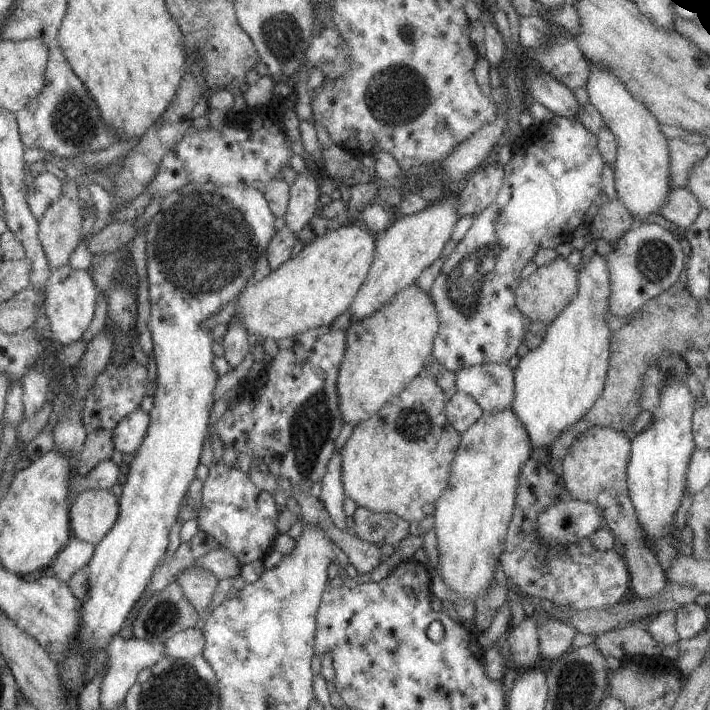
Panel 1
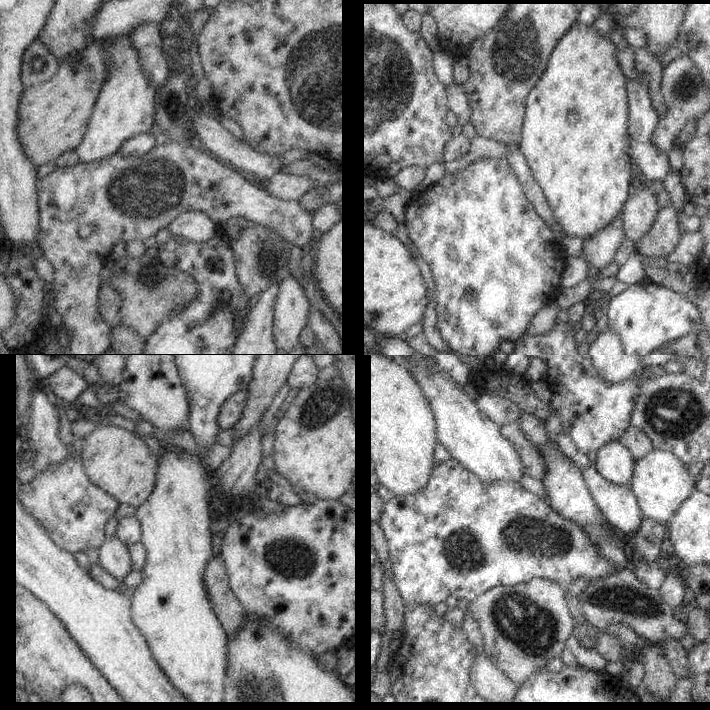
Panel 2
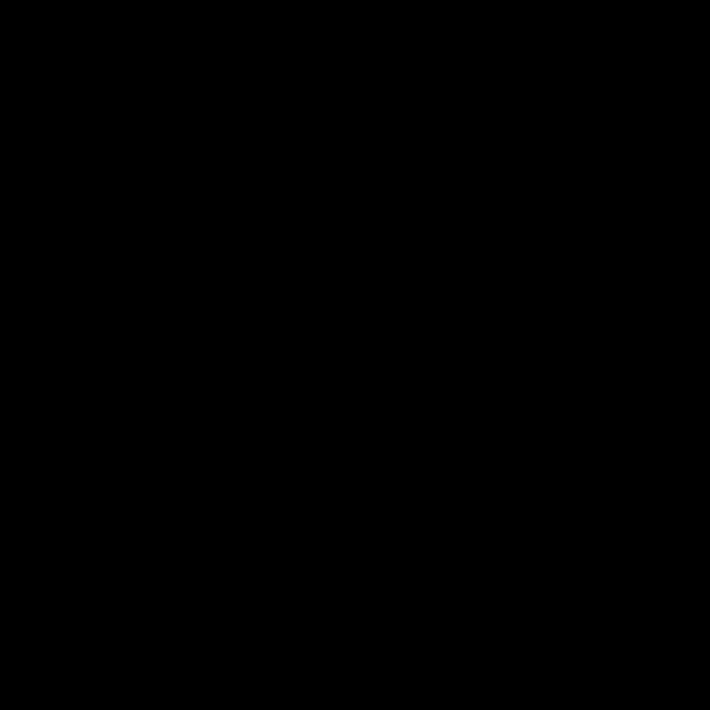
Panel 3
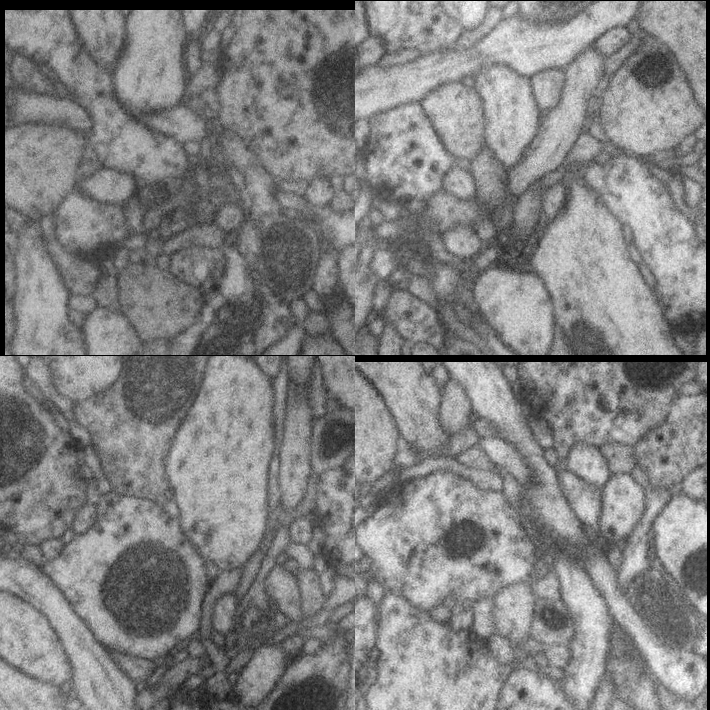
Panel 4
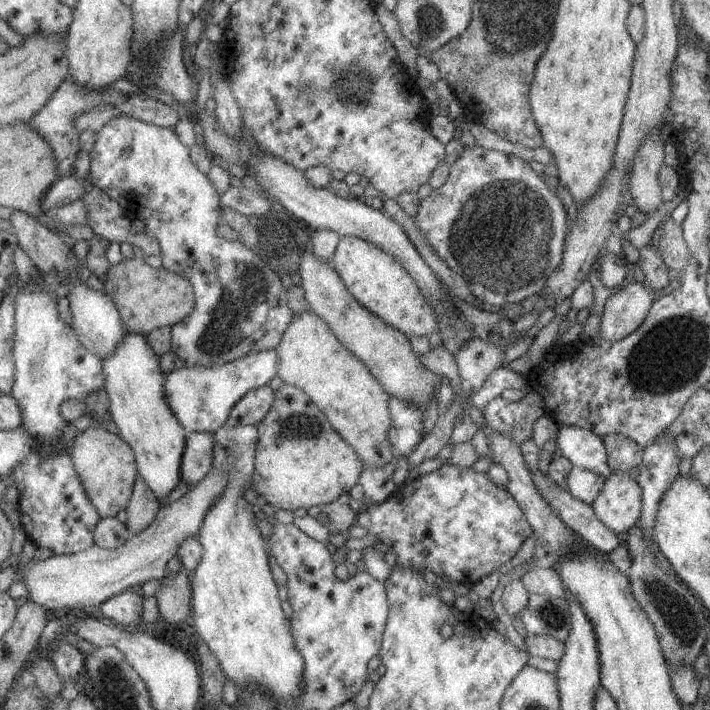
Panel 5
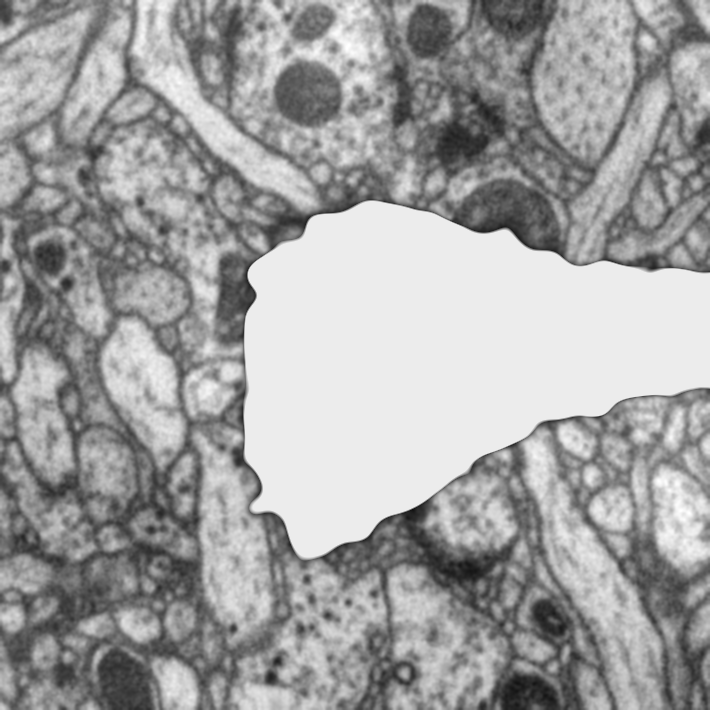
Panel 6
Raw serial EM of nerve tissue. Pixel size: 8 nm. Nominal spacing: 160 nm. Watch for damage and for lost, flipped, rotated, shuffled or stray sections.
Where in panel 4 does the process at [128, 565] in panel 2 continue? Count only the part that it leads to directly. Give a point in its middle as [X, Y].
[463, 241]

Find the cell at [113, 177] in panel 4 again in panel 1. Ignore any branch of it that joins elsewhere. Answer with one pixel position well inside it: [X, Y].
[681, 208]

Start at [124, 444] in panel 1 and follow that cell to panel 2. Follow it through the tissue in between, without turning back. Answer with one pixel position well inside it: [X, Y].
[614, 462]

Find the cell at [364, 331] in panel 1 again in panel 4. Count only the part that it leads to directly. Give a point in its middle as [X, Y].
[355, 414]

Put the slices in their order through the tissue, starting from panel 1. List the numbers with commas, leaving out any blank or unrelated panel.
1, 6, 5, 4, 2

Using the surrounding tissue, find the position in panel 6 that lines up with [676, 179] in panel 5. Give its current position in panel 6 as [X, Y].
[676, 179]

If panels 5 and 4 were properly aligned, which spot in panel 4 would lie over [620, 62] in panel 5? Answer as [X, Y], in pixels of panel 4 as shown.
[264, 418]

